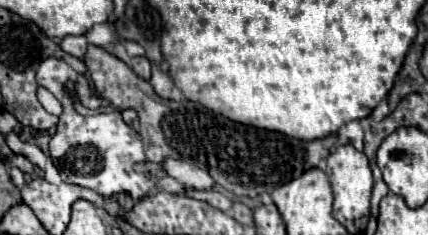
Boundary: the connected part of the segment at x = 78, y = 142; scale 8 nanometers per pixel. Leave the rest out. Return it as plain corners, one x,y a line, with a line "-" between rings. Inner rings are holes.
49,57
39,65
37,81
47,91
51,91
63,105
61,121
57,123
57,133
53,135
53,139
49,143
49,153
65,183
75,183
81,187
95,189
97,193
101,193
105,197
117,195
117,193
129,193
135,201
139,201
151,189
155,189
157,179
147,177
141,171
141,163
145,161
141,137
127,123
123,123
121,111
101,113
101,115
93,115
93,117
83,117
75,111
75,107
73,107
75,99
79,99
81,103
91,101
91,99
97,101
97,97
93,93
89,93
91,89
83,75
75,73
63,59
-
67,81
73,81
75,95
71,95
65,89

